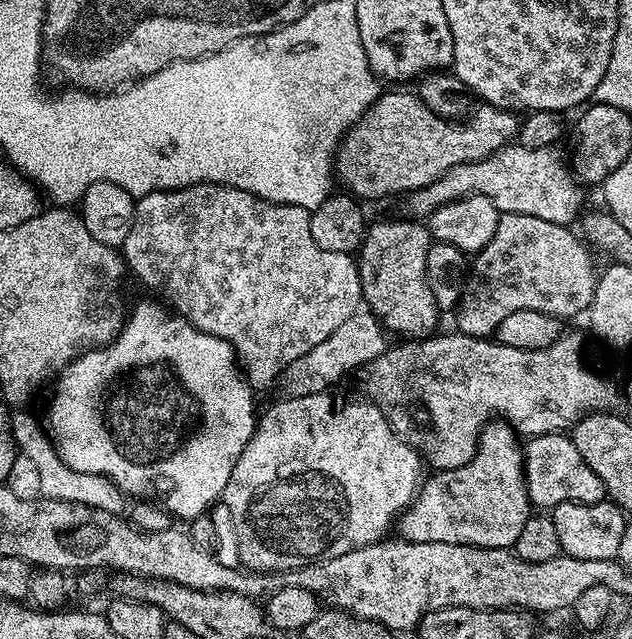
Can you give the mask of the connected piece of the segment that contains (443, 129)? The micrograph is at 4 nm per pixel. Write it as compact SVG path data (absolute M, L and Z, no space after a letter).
M382 91L373 105L353 123L353 127L341 140L335 157L336 179L340 183L342 180L350 188L346 189L362 201L381 200L384 196L395 195L396 192L402 194L414 192L435 182L435 178L447 174L447 170L455 166L487 158L492 152L499 151L516 137L519 120L512 111L496 108L493 104L482 103L477 107L470 111L467 118L458 122L456 119L432 112L412 91Z

